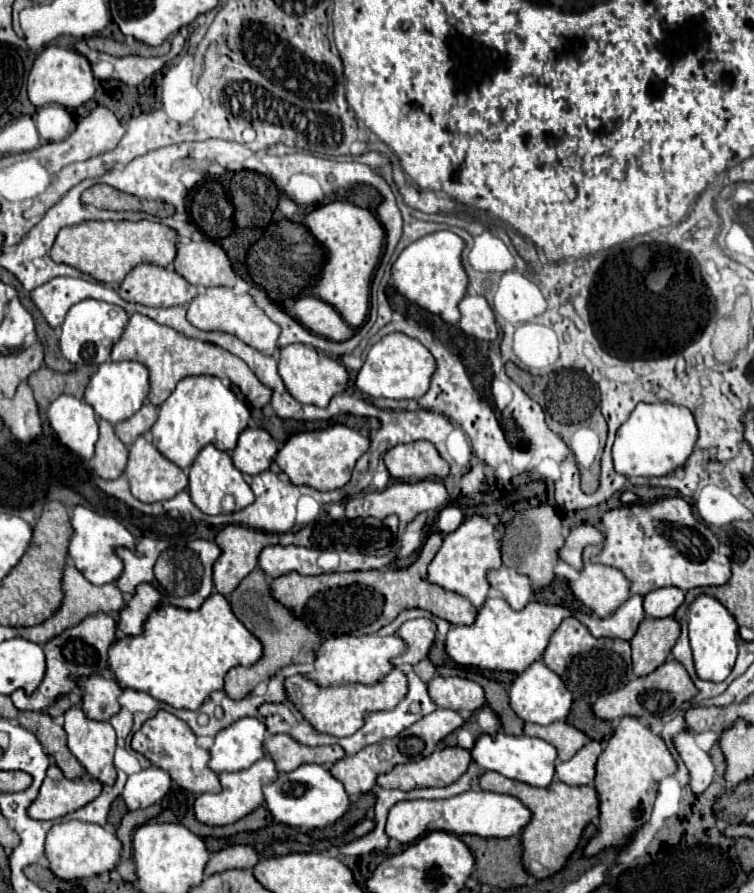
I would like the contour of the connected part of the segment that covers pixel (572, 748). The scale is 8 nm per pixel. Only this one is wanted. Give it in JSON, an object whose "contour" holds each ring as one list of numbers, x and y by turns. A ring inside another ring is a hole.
{"contour":[[527,722,523,728,523,734,541,738,541,740,553,744,557,748,559,760,569,760,587,742,587,736,567,722,553,722,549,726,539,726,539,724]]}

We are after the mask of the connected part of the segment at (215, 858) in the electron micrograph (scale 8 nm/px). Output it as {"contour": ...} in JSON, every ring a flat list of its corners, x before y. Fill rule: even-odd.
{"contour":[[229,846,221,852,215,852,207,866,205,876,211,876,215,872,225,872,231,868,253,868,259,862,259,854,251,846]]}

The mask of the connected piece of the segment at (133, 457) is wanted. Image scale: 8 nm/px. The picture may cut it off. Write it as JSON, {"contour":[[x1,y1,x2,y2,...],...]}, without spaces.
{"contour":[[139,436,133,446,129,448,129,462,125,466,125,474,127,482,131,484,131,494,135,498,139,498,141,502,159,502,159,500,171,500,175,494,179,494,181,490,187,488,189,480,187,474,175,466,173,462,169,462,145,436]]}

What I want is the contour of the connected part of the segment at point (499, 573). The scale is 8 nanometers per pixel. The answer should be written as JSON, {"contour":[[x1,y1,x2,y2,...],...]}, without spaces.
{"contour":[[501,566,497,570,489,570,487,580,489,580,489,584,493,588,497,588,503,594,503,598,507,600,507,604,513,610,525,608,525,604,529,602,529,598,533,594,527,576,515,572,515,568]]}

